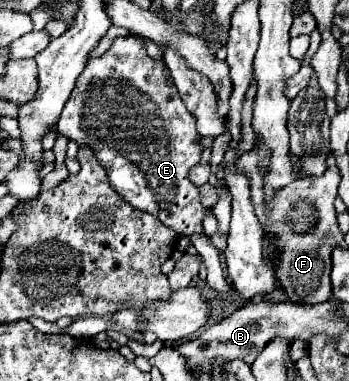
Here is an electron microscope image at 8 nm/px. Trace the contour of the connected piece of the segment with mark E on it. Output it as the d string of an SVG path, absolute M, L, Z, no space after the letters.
M115 38L111 50L99 58L91 58L77 78L75 92L65 104L59 118L59 134L75 140L79 146L87 144L95 150L95 156L109 172L111 188L121 194L131 206L159 216L159 220L171 226L177 234L189 236L203 232L201 222L207 208L199 200L199 188L187 178L189 170L199 164L201 146L197 144L195 118L183 106L179 92L163 76L163 62L153 60L139 38Z

